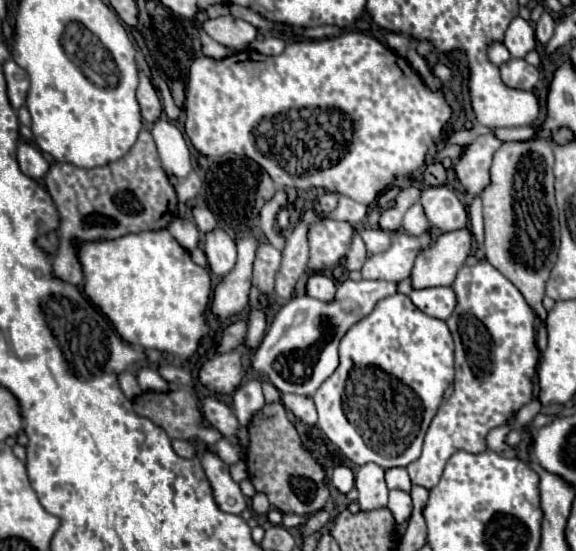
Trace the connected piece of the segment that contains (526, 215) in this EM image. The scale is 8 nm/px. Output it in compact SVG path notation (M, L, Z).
M545 140L505 142L493 156L491 186L483 192L485 258L523 294L545 324L545 284L557 260L559 222L553 194L553 146Z

